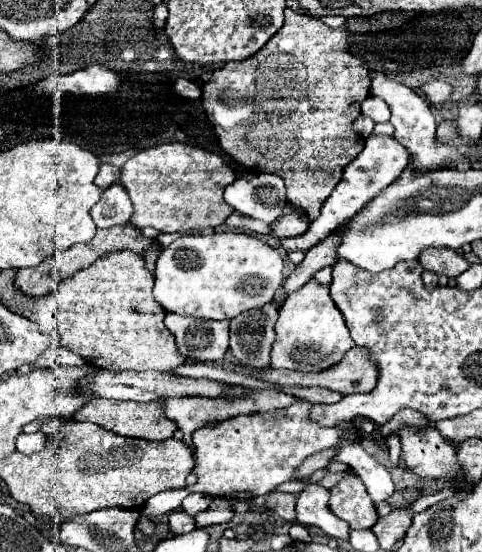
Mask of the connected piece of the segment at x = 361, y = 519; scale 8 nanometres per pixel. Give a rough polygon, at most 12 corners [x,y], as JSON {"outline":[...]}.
{"outline":[[357,475],[341,479],[331,511],[351,529],[371,529],[377,509]]}

